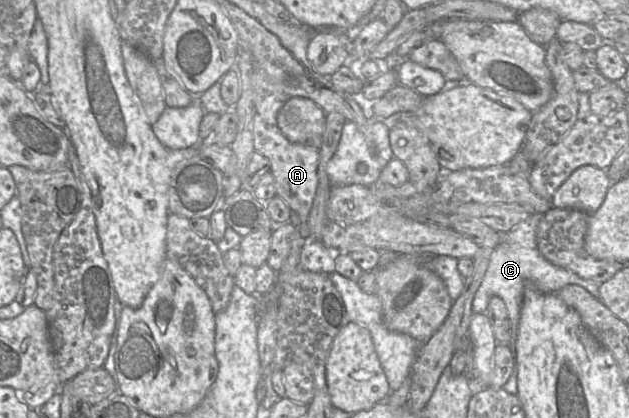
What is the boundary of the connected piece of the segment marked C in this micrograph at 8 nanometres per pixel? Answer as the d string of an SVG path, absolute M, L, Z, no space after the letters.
M530 214L524 221L506 233L500 244L493 249L485 276L473 298L474 314L485 313L489 300L493 296L500 297L507 308L511 325L509 347L516 358L516 340L520 319L523 293L525 288L533 287L543 293L556 293L566 285L579 285L599 299L599 286L592 280L586 280L565 268L553 265L545 259L537 246L537 226L542 215Z

